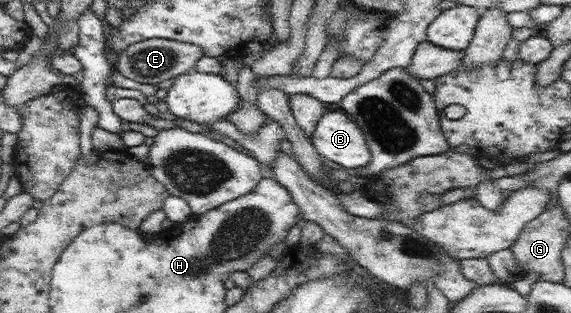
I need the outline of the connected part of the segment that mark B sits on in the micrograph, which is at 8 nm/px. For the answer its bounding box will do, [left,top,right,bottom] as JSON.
[312,111,371,169]

